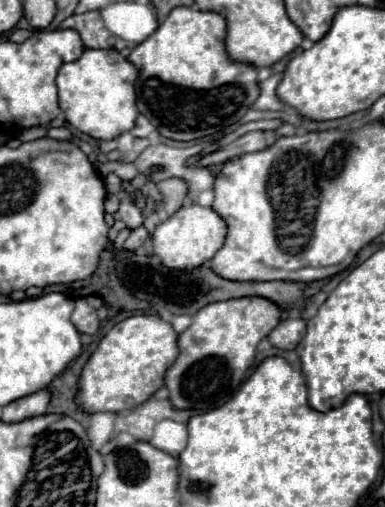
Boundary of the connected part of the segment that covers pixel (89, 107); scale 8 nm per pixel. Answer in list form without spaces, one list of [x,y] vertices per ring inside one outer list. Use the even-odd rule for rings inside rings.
[[[86,48],[78,60],[62,64],[56,74],[58,102],[66,114],[66,120],[80,132],[98,140],[112,140],[122,132],[128,132],[138,116],[134,94],[136,76],[136,66],[118,50]]]

